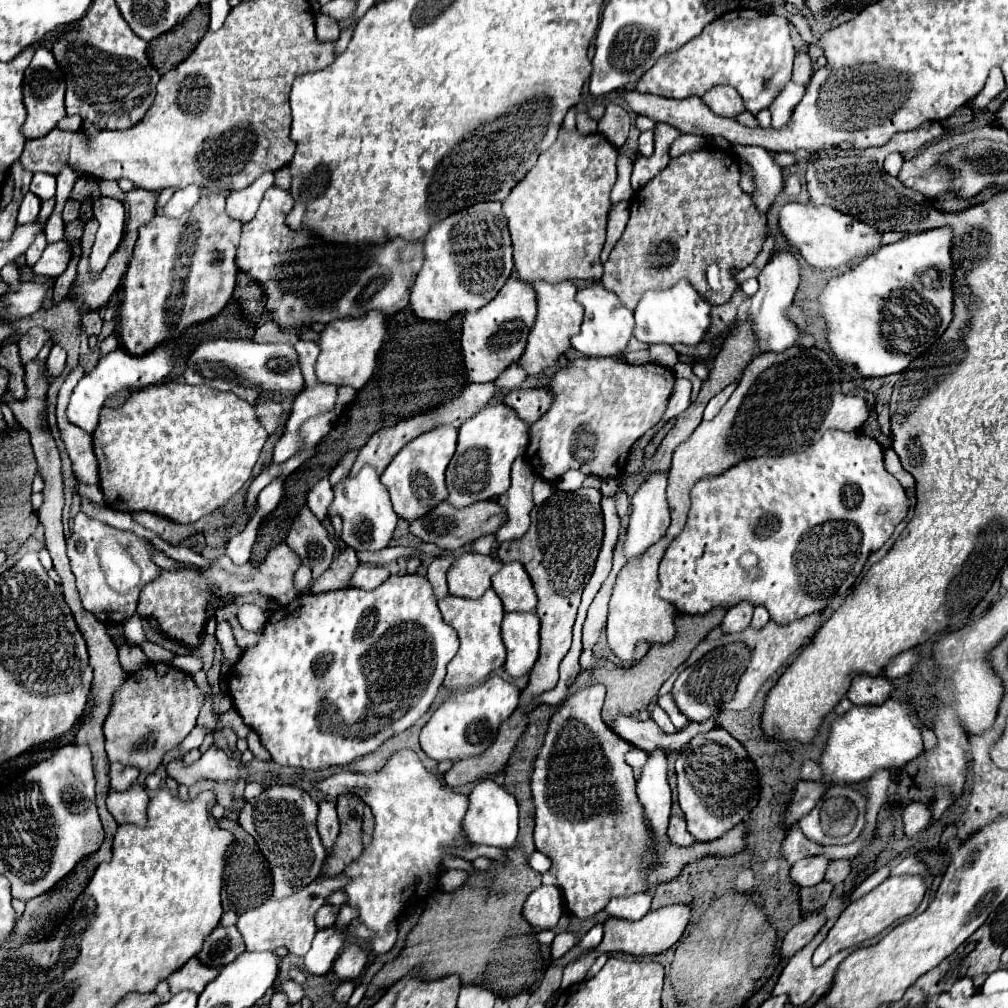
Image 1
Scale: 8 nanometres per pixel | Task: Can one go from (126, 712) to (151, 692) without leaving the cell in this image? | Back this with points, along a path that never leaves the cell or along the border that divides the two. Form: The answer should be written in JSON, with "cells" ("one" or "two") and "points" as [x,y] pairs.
{"cells":"one","points":[[143,714]]}

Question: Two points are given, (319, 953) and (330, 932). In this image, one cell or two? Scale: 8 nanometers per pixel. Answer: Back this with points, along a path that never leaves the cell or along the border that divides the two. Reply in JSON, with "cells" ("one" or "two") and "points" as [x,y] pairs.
{"cells":"one","points":[[320,939]]}

